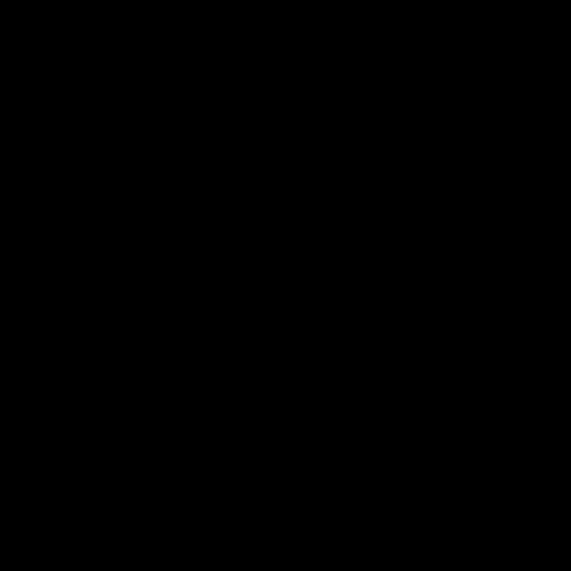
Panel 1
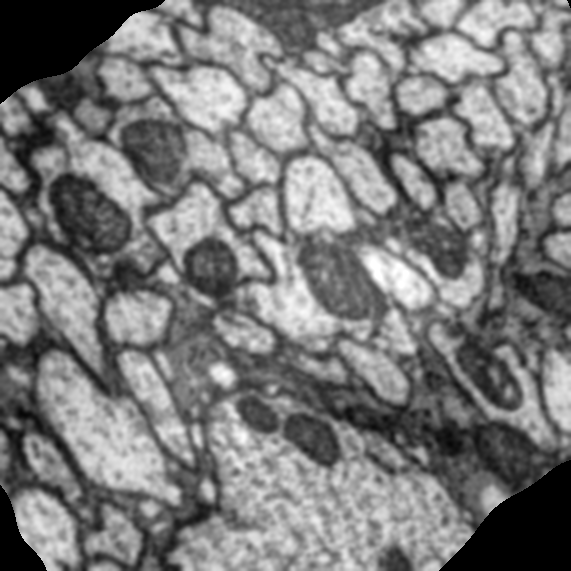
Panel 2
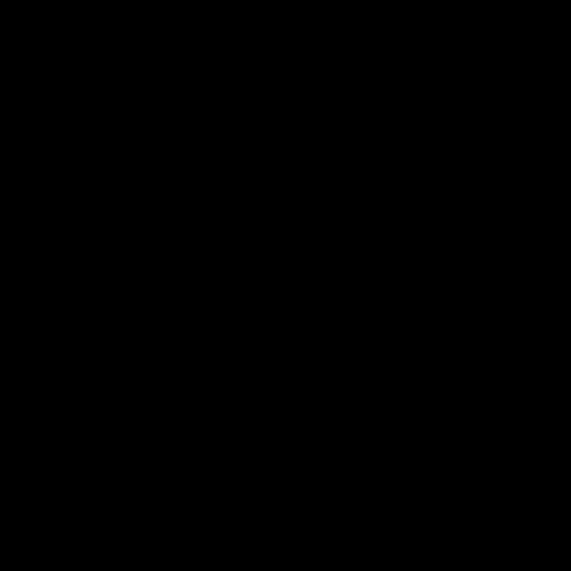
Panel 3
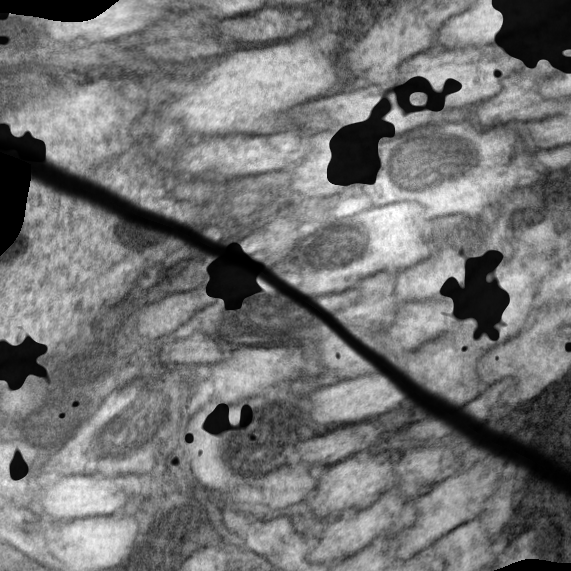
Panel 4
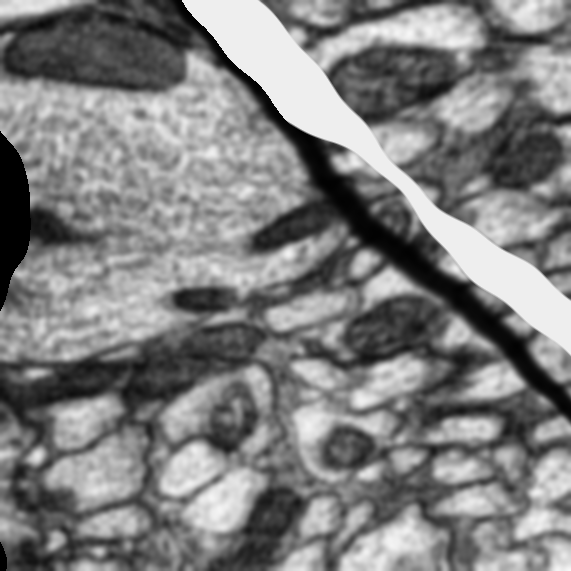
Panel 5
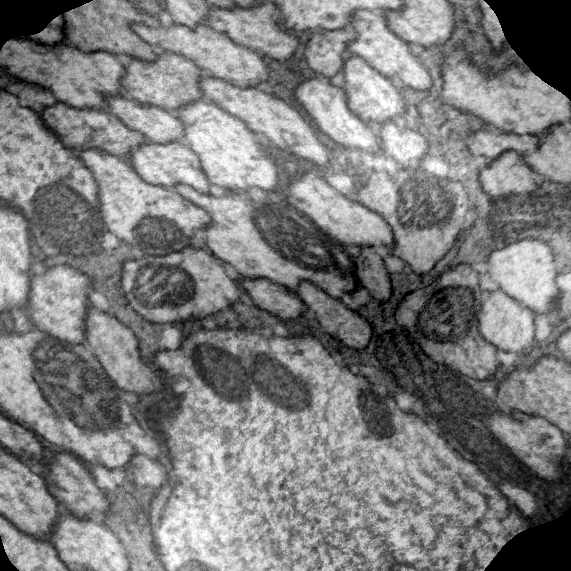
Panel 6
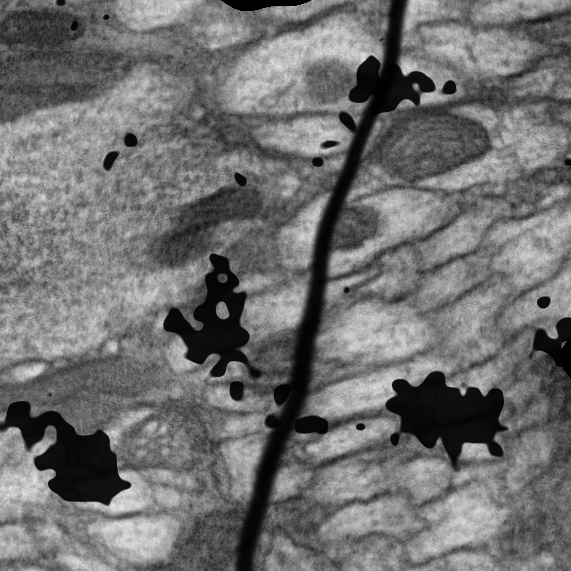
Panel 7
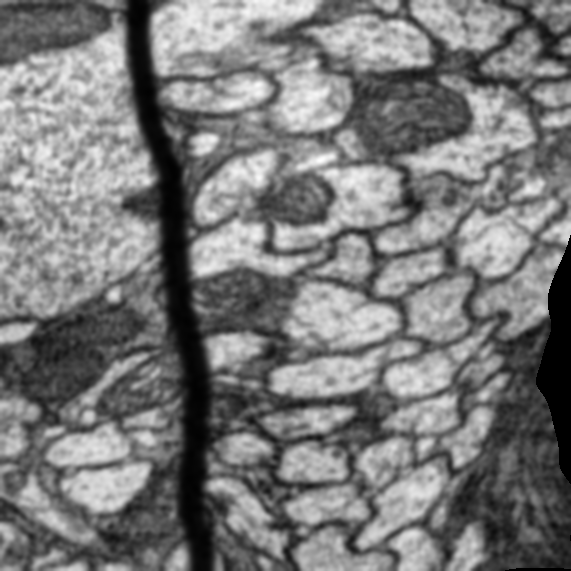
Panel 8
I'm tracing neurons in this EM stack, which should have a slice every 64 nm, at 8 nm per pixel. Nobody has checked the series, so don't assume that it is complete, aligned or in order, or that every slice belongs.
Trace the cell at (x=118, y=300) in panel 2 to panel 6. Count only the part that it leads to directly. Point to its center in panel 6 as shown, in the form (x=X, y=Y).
(x=57, y=300)

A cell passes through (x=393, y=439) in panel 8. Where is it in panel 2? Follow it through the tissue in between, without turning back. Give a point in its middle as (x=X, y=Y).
(x=418, y=94)

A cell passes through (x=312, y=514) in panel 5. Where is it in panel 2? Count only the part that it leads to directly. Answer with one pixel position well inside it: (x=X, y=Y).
(x=569, y=247)

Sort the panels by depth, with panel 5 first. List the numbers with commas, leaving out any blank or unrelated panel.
5, 6, 7, 8, 4, 2

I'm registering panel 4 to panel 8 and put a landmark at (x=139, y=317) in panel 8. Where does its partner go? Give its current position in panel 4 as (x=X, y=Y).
(x=131, y=344)

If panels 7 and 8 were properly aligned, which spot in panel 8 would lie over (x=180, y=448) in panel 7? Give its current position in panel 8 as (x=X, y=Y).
(x=172, y=388)

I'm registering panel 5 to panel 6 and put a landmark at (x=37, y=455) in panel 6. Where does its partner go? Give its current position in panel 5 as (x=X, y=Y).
(x=349, y=2)

